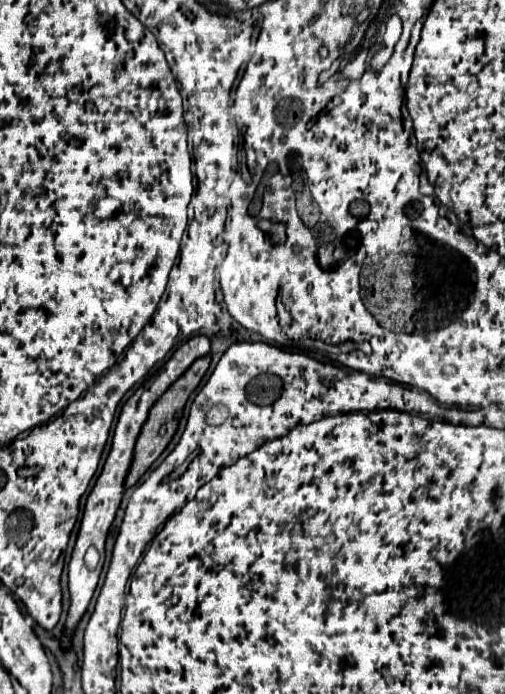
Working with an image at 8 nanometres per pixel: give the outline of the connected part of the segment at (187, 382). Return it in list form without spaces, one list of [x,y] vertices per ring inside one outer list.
[[[205,355],[203,359],[197,359],[197,361],[177,379],[177,383],[171,387],[171,391],[165,391],[165,393],[163,393],[163,399],[159,399],[159,401],[155,403],[155,407],[151,407],[149,417],[147,417],[147,421],[145,421],[145,425],[143,425],[139,437],[137,437],[137,443],[135,443],[135,457],[133,457],[129,475],[127,475],[127,479],[125,479],[125,489],[127,489],[127,487],[133,487],[133,485],[139,481],[139,477],[155,463],[155,459],[157,459],[157,457],[165,451],[165,447],[169,445],[171,437],[173,437],[175,431],[177,431],[179,419],[181,419],[181,415],[183,415],[183,407],[185,407],[189,395],[191,395],[191,393],[197,389],[197,385],[201,383],[203,375],[207,373],[209,361],[211,361],[209,355]]]

